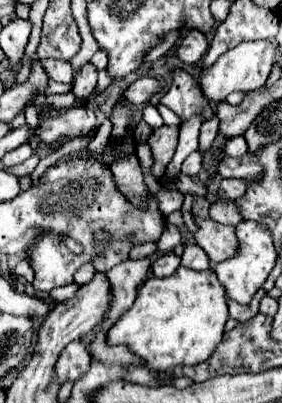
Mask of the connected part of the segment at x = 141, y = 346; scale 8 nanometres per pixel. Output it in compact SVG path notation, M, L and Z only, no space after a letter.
M179 267L171 277L149 277L133 307L109 329L111 345L125 343L143 357L151 369L171 371L175 365L197 365L213 355L225 333L229 319L225 287L213 271L193 271Z

